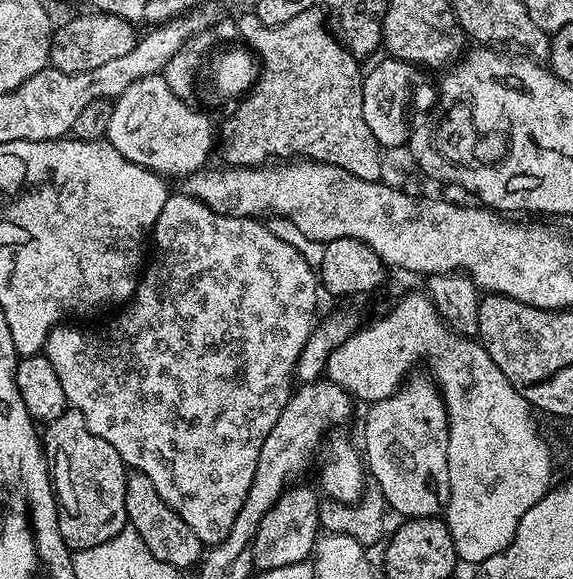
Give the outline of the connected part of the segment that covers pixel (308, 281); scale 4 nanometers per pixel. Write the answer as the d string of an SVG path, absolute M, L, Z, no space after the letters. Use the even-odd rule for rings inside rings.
M176 192L169 193L166 204L162 204L162 212L158 212L158 220L152 225L150 246L150 257L147 259L146 265L143 267L136 284L136 297L119 311L121 314L109 324L108 330L71 330L68 324L61 324L48 333L48 343L45 344L42 353L45 358L50 360L50 364L54 364L54 372L58 372L58 381L62 383L62 392L66 392L68 405L76 413L81 414L84 418L86 428L90 428L90 432L94 432L94 436L98 436L106 444L111 444L118 451L118 456L122 456L125 466L131 468L133 471L150 476L150 484L156 489L162 500L174 512L180 514L182 520L186 520L186 524L190 524L190 532L194 532L194 536L198 536L198 540L203 542L205 547L211 548L218 546L220 542L226 540L227 534L231 532L235 517L238 516L239 509L242 508L243 502L247 500L247 493L250 492L250 486L254 480L256 461L262 450L263 441L270 434L270 430L273 428L275 421L278 420L279 414L285 408L288 399L293 395L294 375L299 354L302 352L302 348L305 347L306 340L314 327L312 305L316 302L318 278L314 273L314 267L308 263L308 259L302 257L300 251L290 248L290 244L286 244L286 240L278 240L278 236L274 236L274 232L268 229L263 221L254 218L230 218L226 214L219 214L210 209L205 202L200 202L197 198L191 198L190 195L183 192L177 192L177 194Z

